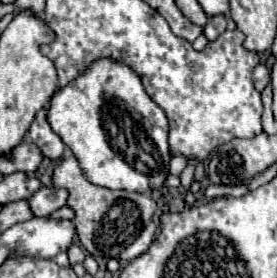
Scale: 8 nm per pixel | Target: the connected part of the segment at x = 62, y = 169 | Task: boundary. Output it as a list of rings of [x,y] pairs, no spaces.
[[[75,156],[63,158],[53,172],[53,186],[65,188],[69,192],[67,206],[75,210],[75,228],[79,234],[79,242],[93,258],[117,258],[123,248],[135,242],[135,238],[143,232],[143,228],[153,220],[155,200],[151,194],[143,192],[127,192],[127,190],[109,190],[103,186],[91,184]]]

